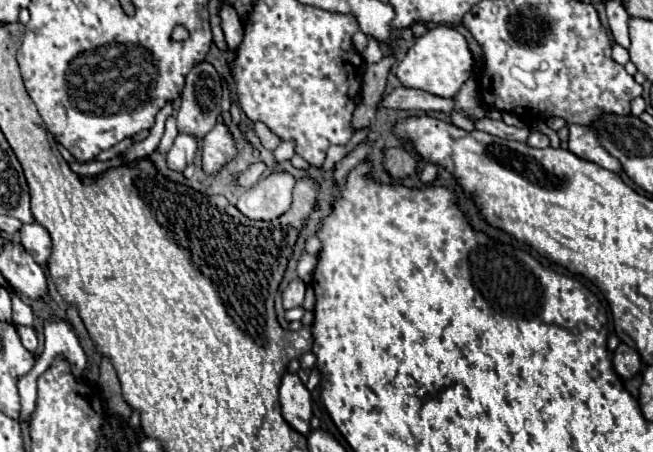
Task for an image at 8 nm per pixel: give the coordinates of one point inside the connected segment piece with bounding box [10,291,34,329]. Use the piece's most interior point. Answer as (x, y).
(22, 313)

